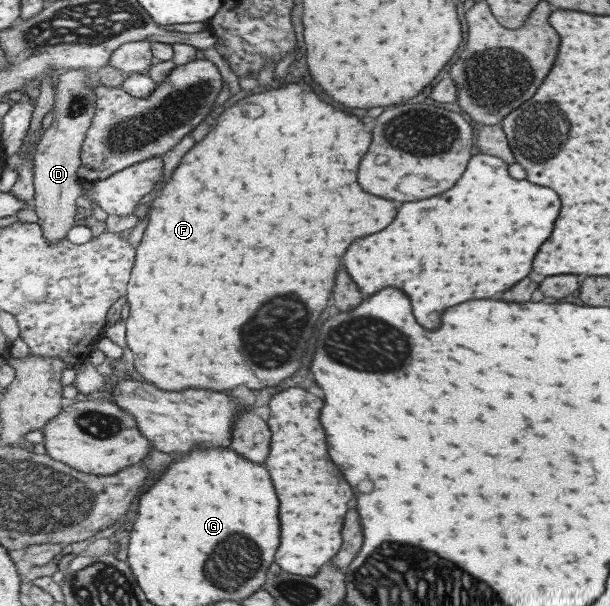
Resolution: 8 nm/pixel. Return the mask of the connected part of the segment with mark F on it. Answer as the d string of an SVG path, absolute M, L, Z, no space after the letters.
M290 83L282 89L272 89L260 93L256 97L248 97L238 105L226 109L218 125L208 133L204 141L200 141L190 153L187 153L176 169L174 177L168 181L164 191L154 201L154 211L150 213L150 225L146 229L146 237L142 245L137 247L137 259L131 274L127 301L130 305L127 317L127 342L133 352L135 370L146 377L156 387L164 391L182 391L190 387L204 387L214 391L228 391L240 385L250 389L266 389L280 385L284 379L294 375L308 357L312 339L316 337L318 321L322 311L328 307L330 297L334 293L336 275L340 271L340 263L346 255L346 249L368 235L384 231L396 217L402 203L394 203L376 195L366 193L358 183L358 167L362 157L370 151L372 133L368 133L362 121L350 113L338 111L336 107L324 103L318 93L302 83Z

